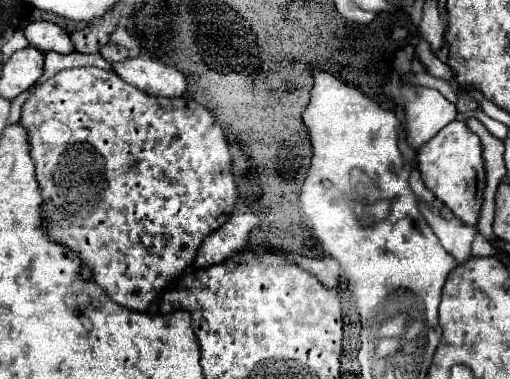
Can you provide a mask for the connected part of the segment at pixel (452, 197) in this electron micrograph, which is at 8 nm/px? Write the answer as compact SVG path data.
M453 120L449 126L445 126L445 130L441 130L441 134L425 142L421 150L415 150L415 154L421 180L435 194L435 198L439 198L465 226L477 226L485 190L485 168L481 156L481 142L467 128L467 124L461 120Z

